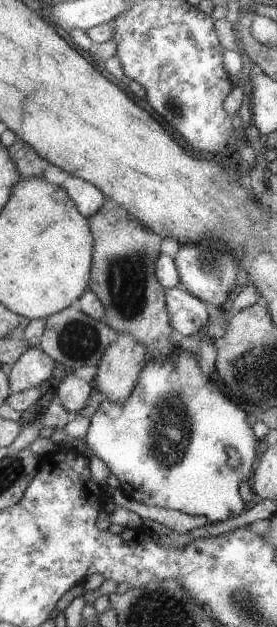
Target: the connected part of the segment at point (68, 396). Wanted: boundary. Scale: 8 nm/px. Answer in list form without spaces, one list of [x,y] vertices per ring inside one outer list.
[[[68,374],[58,383],[56,400],[76,414],[88,406],[90,394],[94,392],[94,389],[96,388],[93,382],[86,382],[74,374]]]

